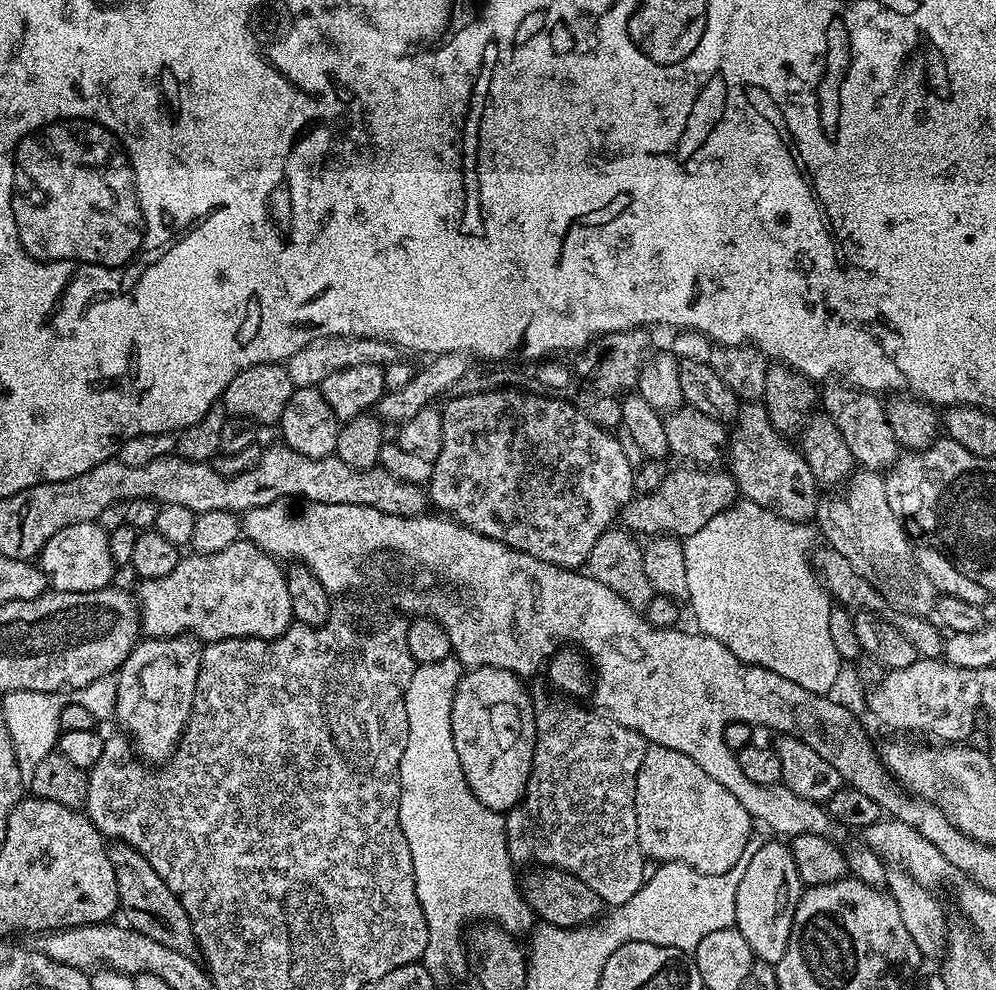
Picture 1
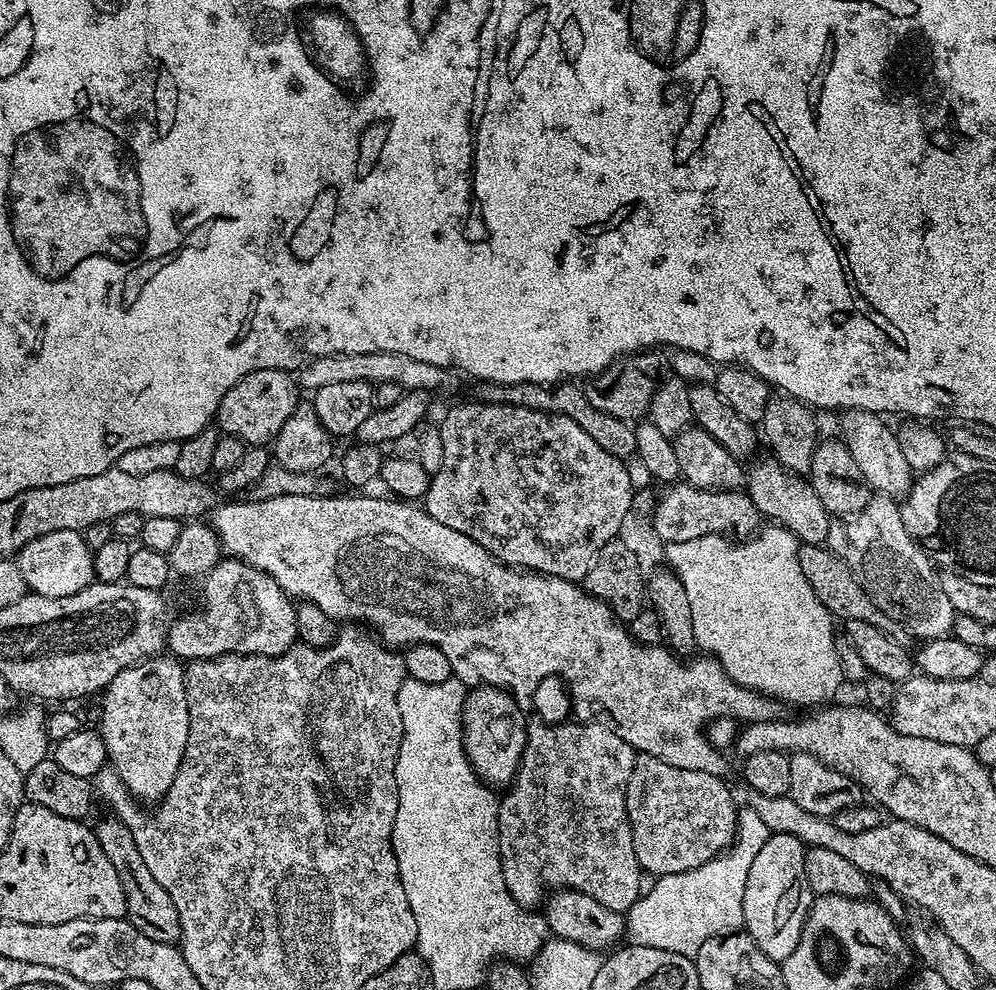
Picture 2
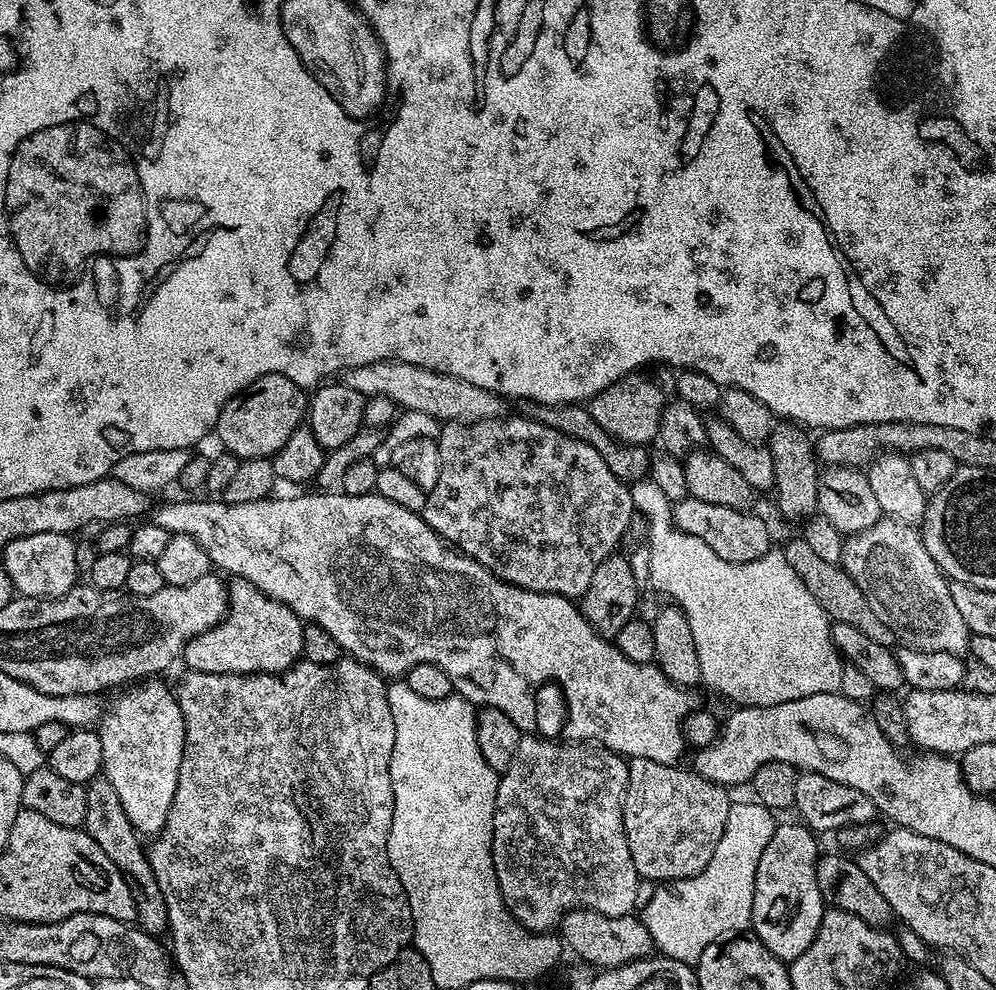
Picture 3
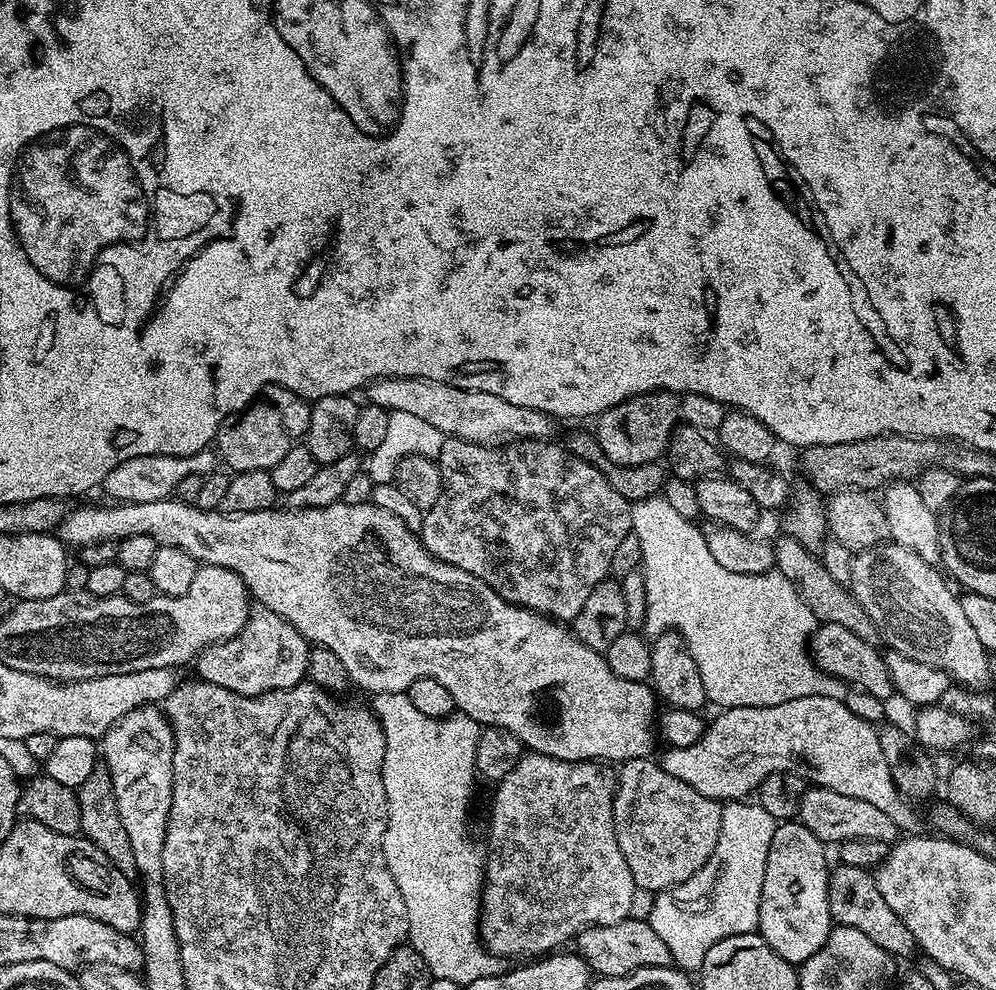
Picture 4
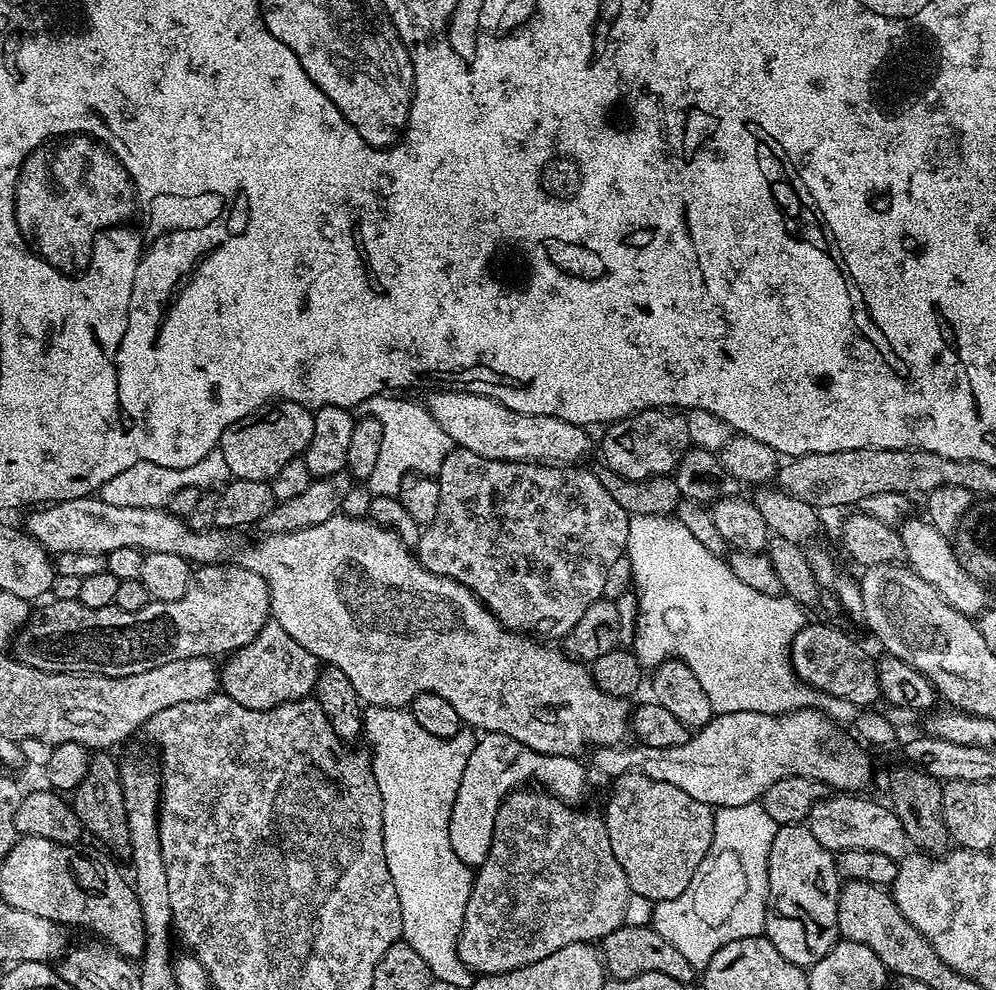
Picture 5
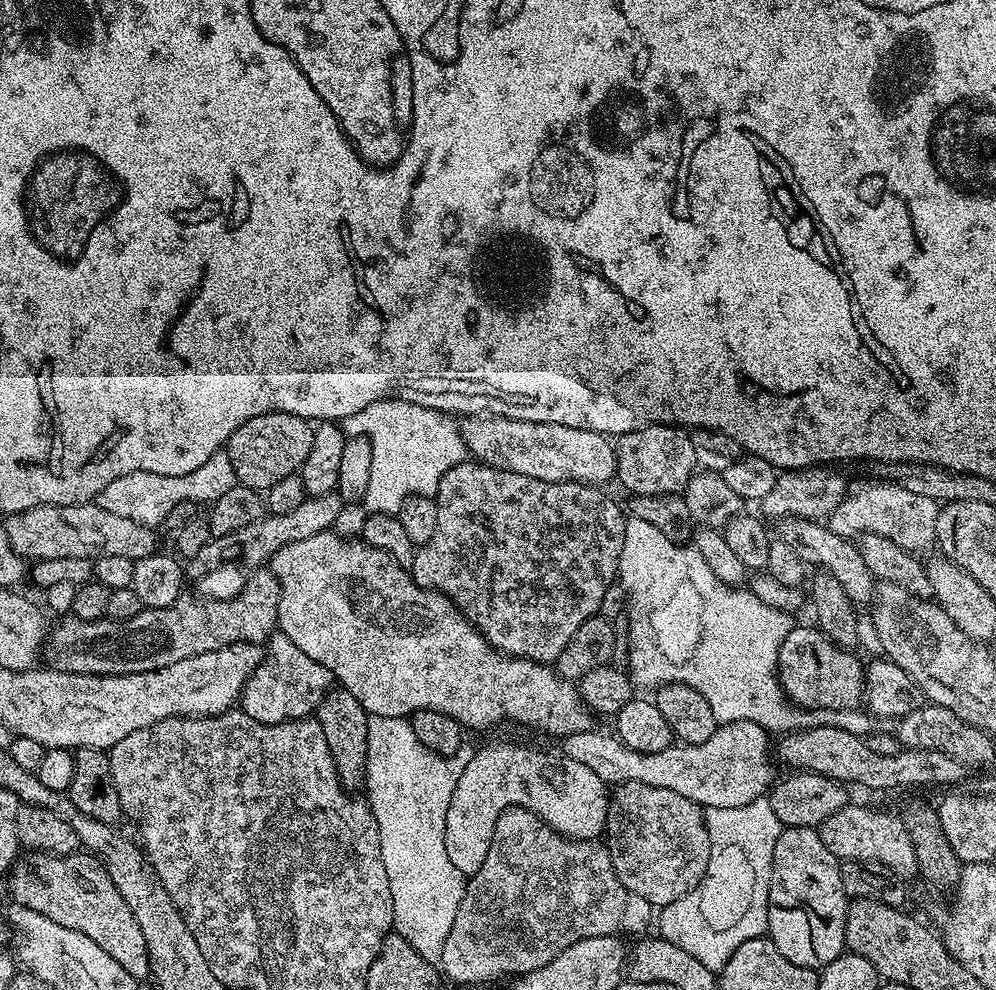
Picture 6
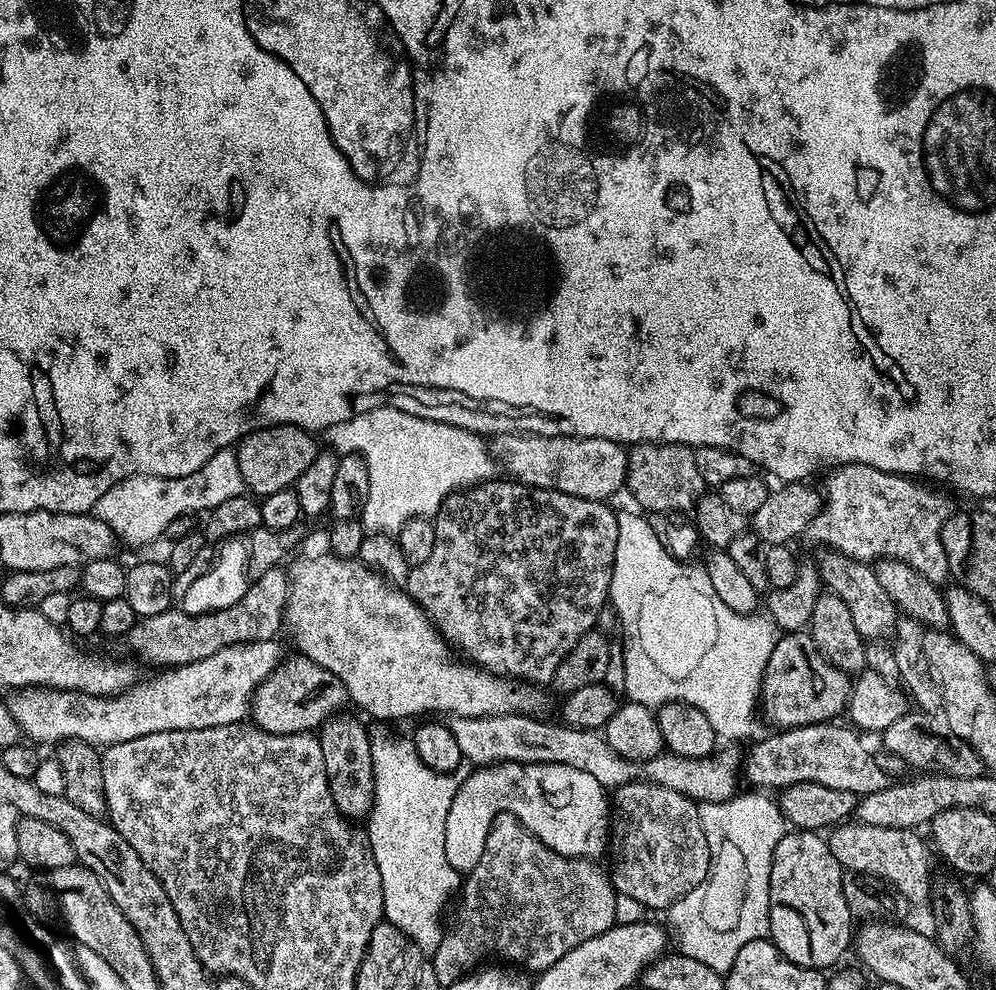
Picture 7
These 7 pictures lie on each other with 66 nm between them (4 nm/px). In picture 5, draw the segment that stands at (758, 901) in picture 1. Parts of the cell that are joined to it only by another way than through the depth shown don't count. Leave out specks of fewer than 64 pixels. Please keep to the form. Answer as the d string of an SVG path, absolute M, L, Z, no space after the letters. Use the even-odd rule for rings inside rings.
M807 823L781 824L774 834L774 846L770 846L768 863L768 917L764 930L768 941L776 947L778 954L801 966L817 964L841 939L838 922L838 898L842 878L836 869L836 858L808 829Z

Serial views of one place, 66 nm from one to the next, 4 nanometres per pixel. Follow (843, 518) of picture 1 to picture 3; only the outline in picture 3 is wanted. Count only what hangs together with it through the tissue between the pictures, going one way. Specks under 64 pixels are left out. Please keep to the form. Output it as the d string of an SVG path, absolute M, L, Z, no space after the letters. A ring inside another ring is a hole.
M882 518L874 526L870 526L865 532L857 532L855 536L849 536L843 541L843 561L842 567L845 572L850 574L850 578L858 586L858 590L862 590L862 594L866 594L866 598L870 602L870 606L874 610L874 614L878 614L878 618L882 622L886 622L886 626L890 626L892 631L907 647L918 648L921 652L949 652L955 656L967 653L970 648L970 633L966 622L962 622L962 614L958 614L958 610L954 607L954 598L950 598L950 583L947 576L941 572L940 568L934 562L934 558L930 558L930 554L926 550L921 533L913 527L906 524L900 524L896 520Z

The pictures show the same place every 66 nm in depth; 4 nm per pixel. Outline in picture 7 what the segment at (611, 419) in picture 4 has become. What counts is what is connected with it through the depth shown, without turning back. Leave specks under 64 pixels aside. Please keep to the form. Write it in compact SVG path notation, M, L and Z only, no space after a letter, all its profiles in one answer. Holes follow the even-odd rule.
M638 444L635 445L628 452L628 478L626 483L627 491L632 491L632 496L634 499L637 500L638 503L641 504L639 507L643 509L645 513L651 514L656 512L663 512L663 513L679 513L679 514L688 514L695 509L696 503L699 502L700 497L705 495L706 492L706 485L704 483L704 479L702 478L702 474L698 474L698 462L696 461L696 453L693 451L689 445L686 444Z

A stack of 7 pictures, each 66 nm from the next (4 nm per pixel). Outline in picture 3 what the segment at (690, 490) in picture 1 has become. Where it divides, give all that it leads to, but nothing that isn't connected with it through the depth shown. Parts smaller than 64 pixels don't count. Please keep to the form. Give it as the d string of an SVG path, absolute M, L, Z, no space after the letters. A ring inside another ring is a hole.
M688 495L684 500L675 501L672 508L672 522L681 532L694 538L702 538L714 554L726 558L726 562L745 564L762 558L773 547L772 536L768 533L768 524L760 516L751 516L748 510L741 511L730 506L718 506L714 502L702 502Z

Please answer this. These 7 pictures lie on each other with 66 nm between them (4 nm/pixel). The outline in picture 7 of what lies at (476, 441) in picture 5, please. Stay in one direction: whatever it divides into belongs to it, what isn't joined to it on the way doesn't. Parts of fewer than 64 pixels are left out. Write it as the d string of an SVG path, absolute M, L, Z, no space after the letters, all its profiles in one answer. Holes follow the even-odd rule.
M502 432L490 440L492 459L509 477L530 488L558 490L575 497L608 500L625 487L628 478L627 449L604 438L537 436L523 432Z

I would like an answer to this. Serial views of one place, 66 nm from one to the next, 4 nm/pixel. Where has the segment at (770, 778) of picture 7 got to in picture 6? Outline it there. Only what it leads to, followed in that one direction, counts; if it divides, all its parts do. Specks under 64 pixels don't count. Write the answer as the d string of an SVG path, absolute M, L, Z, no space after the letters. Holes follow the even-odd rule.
M806 728L799 732L789 732L779 737L780 745L775 745L774 756L777 761L789 764L789 769L801 772L822 774L831 780L839 780L845 786L861 784L864 788L932 788L935 784L956 784L963 778L966 765L950 758L950 754L942 754L938 750L918 750L917 748L904 748L898 754L887 757L886 754L872 753L867 739L855 736L844 728Z

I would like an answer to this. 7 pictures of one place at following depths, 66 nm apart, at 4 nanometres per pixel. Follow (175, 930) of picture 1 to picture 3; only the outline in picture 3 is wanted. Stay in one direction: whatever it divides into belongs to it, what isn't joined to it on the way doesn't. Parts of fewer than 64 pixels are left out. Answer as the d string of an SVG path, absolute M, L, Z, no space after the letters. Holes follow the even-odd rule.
M97 778L87 785L86 818L82 825L84 831L90 834L102 846L102 851L114 866L124 875L124 881L130 886L130 894L134 894L136 903L135 923L143 932L157 938L163 937L169 931L168 911L162 898L162 890L154 878L154 870L148 861L148 853L142 843L139 832L130 826L130 818L126 818L126 810L122 810L122 802L118 802L118 794L114 786L106 778Z

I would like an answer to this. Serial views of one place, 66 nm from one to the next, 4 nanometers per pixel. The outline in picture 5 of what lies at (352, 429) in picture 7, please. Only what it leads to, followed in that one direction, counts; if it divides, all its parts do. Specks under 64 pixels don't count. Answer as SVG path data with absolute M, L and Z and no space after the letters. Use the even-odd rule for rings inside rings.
M400 394L371 396L362 406L363 415L374 416L382 422L382 450L374 465L374 474L366 481L366 487L373 496L396 496L400 484L409 474L435 477L439 473L446 454L452 451L452 439L434 422L423 403L403 400Z

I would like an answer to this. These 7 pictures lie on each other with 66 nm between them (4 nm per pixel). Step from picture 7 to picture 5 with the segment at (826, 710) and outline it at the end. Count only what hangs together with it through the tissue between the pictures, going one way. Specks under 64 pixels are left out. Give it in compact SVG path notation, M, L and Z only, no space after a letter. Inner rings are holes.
M808 622L798 630L792 643L792 668L802 683L827 696L836 696L841 702L872 706L881 699L876 660L868 657L867 650L854 637L832 624Z

